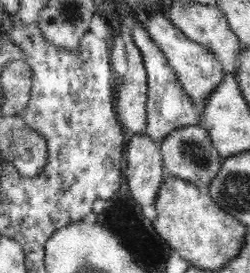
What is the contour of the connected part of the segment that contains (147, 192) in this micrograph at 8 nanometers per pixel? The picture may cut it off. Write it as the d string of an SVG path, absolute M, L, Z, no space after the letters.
M146 133L134 134L128 141L126 158L127 170L124 176L135 201L141 205L155 205L157 191L159 191L164 177L163 158L159 143L153 141Z

